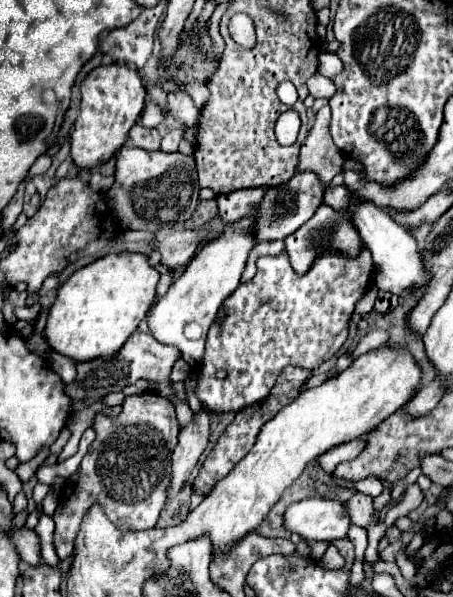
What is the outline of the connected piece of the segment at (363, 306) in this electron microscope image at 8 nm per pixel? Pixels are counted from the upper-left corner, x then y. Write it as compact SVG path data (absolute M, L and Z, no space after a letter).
M372 282L372 286L370 286L370 290L362 296L362 300L356 304L356 312L358 314L368 314L368 312L372 312L372 308L374 308L374 300L376 300L376 294L378 294L378 288L376 288L376 284Z

